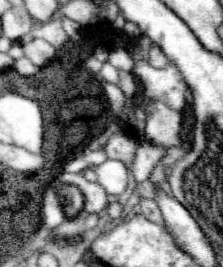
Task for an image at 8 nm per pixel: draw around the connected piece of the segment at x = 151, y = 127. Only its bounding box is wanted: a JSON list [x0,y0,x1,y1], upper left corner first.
[146,102,182,146]

